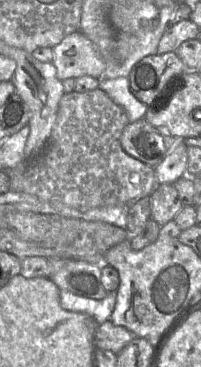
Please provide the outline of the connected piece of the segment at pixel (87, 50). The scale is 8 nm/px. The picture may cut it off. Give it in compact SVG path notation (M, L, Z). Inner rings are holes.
M80 30L67 35L58 45L53 48L53 64L57 70L57 77L63 81L67 78L92 76L102 79L106 69L106 63L94 43Z

